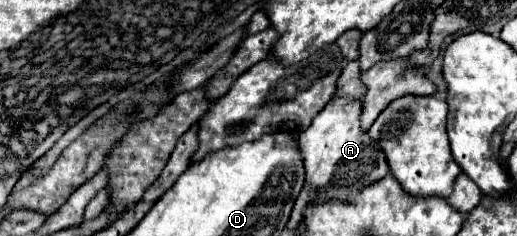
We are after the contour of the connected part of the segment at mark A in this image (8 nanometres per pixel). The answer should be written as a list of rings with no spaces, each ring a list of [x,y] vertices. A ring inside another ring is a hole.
[[[334,98],[322,108],[322,114],[314,116],[314,122],[308,126],[308,130],[300,134],[300,152],[304,158],[306,178],[312,186],[312,196],[318,188],[324,188],[328,198],[346,200],[356,196],[364,186],[390,174],[382,148],[368,136],[368,132],[362,130],[360,114],[362,100]]]

